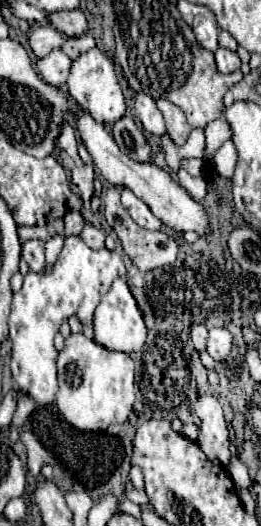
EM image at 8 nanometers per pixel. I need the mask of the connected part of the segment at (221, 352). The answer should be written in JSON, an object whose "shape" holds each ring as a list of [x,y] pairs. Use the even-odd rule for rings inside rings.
{"shape":[[[211,328],[207,336],[207,352],[215,362],[221,362],[231,352],[231,334],[225,328]]]}

